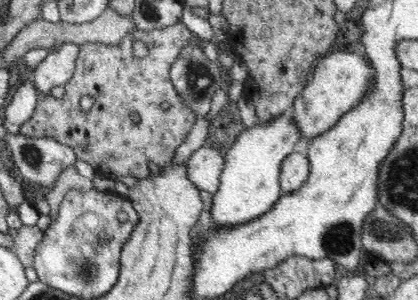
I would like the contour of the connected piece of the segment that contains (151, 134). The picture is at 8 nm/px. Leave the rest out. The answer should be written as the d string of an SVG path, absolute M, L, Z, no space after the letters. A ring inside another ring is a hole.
M180 21L164 29L132 31L118 47L108 47L102 43L82 45L76 59L74 77L64 85L66 87L64 99L42 97L42 93L38 93L36 111L30 117L30 121L22 125L20 135L34 137L34 139L46 137L62 145L68 145L70 149L74 149L80 161L90 163L94 171L104 177L110 177L110 175L136 177L136 179L154 177L154 173L160 173L160 169L170 165L176 149L186 141L196 121L194 119L190 121L190 117L178 119L180 113L164 115L166 111L160 109L162 103L168 103L170 109L176 109L182 113L188 113L188 111L184 109L184 105L178 105L172 79L160 81L158 77L146 77L146 69L156 69L158 65L164 67L166 63L174 63L180 55L174 55L172 45L176 45L182 51L194 39L196 39L196 33L190 33L188 27ZM134 41L144 43L150 51L156 51L156 47L162 43L170 45L170 49L166 49L162 55L150 53L140 59L134 53ZM82 97L94 99L92 113L84 113L80 109Z

